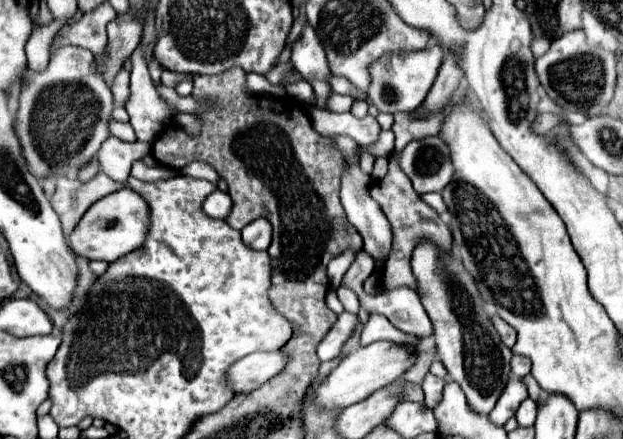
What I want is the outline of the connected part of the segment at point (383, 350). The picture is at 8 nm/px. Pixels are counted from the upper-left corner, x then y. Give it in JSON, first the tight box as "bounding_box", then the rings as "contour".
{"bounding_box":[312,341,416,409],"contour":[[[378,341],[368,347],[360,347],[354,353],[346,355],[338,363],[338,367],[334,367],[330,375],[318,383],[318,387],[314,389],[312,403],[318,409],[344,409],[348,405],[360,403],[366,397],[370,397],[370,393],[374,393],[376,389],[382,389],[392,381],[396,381],[408,367],[412,367],[414,359],[416,355],[410,349],[388,341]]]}

